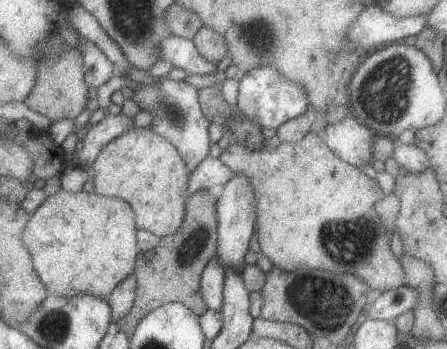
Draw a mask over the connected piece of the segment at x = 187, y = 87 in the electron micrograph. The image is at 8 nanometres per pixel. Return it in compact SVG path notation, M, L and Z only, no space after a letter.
M167 76L156 79L157 84L137 87L131 99L139 105L140 111L149 112L154 116L149 128L159 136L166 138L179 151L191 176L194 168L210 156L209 148L211 148L209 140L211 123L201 110L198 95L200 90L187 83L185 79L174 80Z

